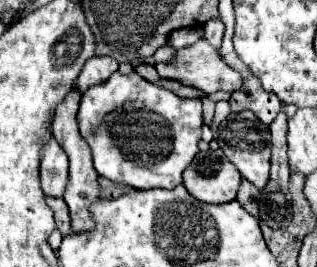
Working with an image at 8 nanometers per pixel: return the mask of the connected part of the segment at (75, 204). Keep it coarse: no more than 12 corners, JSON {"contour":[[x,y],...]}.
{"contour":[[80,92],[56,108],[52,132],[70,158],[64,200],[74,232],[94,230],[100,200],[90,148],[76,124]]}

